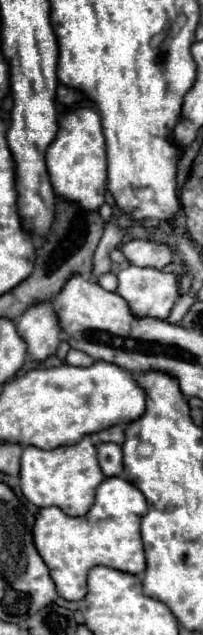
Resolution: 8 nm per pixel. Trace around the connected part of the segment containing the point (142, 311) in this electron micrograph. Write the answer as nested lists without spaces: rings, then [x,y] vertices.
[[[126,265],[118,273],[116,293],[126,299],[134,317],[166,319],[178,299],[174,273]]]

